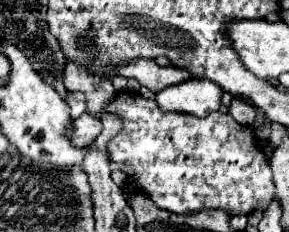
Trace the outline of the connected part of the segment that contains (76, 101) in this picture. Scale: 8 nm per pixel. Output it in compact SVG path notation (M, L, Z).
M68 94L66 98L68 106L70 106L70 114L72 118L80 118L86 112L86 100L82 94Z

